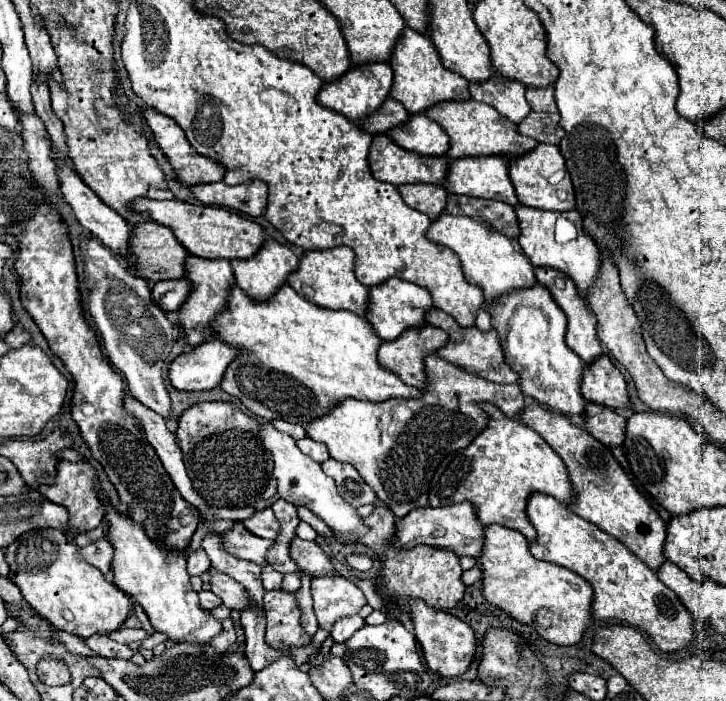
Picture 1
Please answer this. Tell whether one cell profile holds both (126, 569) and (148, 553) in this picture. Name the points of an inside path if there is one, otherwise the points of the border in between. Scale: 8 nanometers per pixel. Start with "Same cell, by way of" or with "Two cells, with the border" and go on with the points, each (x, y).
Same cell, by way of (137, 559)

